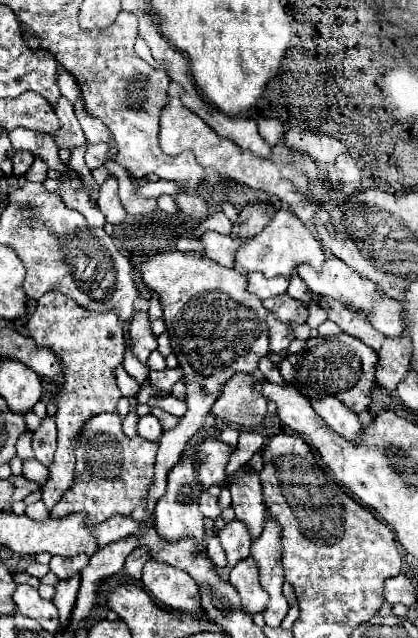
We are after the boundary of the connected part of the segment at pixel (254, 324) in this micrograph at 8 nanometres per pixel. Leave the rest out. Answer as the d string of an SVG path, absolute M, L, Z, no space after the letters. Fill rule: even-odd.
M167 251L149 257L139 267L143 283L159 295L163 307L163 319L171 335L171 349L183 369L183 381L187 385L187 413L179 417L177 427L165 431L159 441L159 453L155 461L155 477L149 485L145 511L153 513L155 503L165 495L167 475L179 463L185 453L187 441L203 427L207 413L211 411L223 383L235 373L255 373L261 357L269 353L267 339L267 315L257 295L247 291L247 277L235 269L221 267L209 259L201 259L197 253Z

